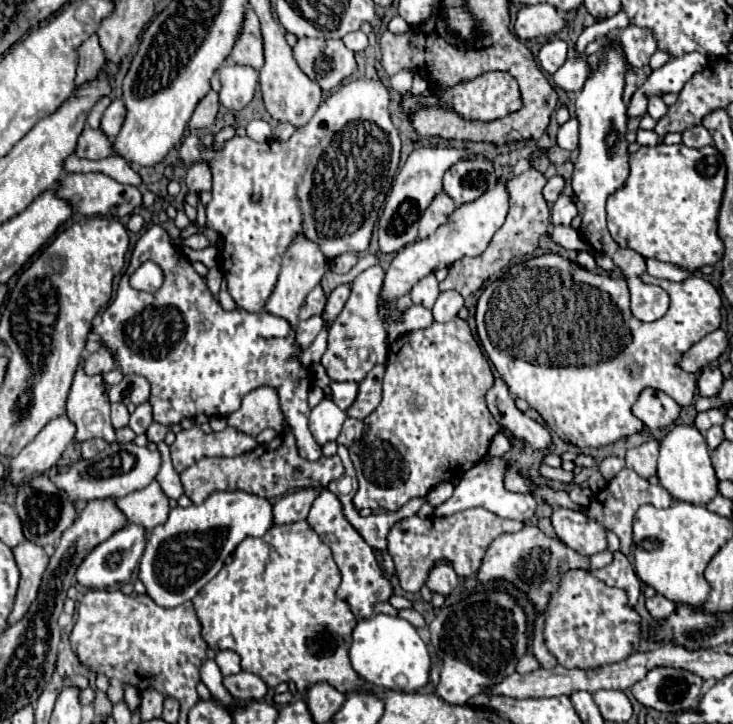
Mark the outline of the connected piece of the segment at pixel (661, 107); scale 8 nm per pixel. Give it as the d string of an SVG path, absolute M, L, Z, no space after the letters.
M650 97L650 101L648 101L648 115L652 117L652 119L660 119L660 117L664 117L666 115L666 111L668 111L668 107L666 107L666 103L662 101L662 97Z

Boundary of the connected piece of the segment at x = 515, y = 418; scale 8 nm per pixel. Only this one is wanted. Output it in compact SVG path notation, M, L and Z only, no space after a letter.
M494 379L492 389L486 393L486 405L492 413L492 417L498 421L498 425L514 435L516 439L522 439L530 443L536 449L546 449L550 445L550 433L534 419L526 417L514 403L514 397L510 395L508 387L502 379Z

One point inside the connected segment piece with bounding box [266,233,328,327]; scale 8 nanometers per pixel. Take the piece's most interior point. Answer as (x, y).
(303, 266)

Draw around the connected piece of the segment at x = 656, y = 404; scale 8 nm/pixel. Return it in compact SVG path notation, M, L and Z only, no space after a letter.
M644 389L632 407L632 413L648 427L660 429L668 427L678 419L680 405L666 393L656 389Z

